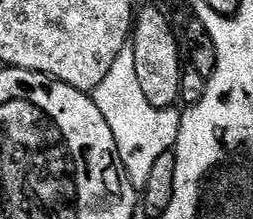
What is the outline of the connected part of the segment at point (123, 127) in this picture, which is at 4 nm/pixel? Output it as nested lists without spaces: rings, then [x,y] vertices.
[[[130,48],[120,52],[117,60],[113,60],[109,76],[105,76],[101,84],[97,84],[93,97],[97,108],[101,110],[101,116],[105,116],[109,129],[113,132],[119,159],[129,180],[136,191],[142,192],[145,184],[149,184],[149,171],[153,164],[175,149],[175,141],[179,135],[180,111],[175,108],[153,108],[153,104],[145,100],[145,92],[141,92],[141,84],[137,84],[137,70],[133,68],[133,52]]]

